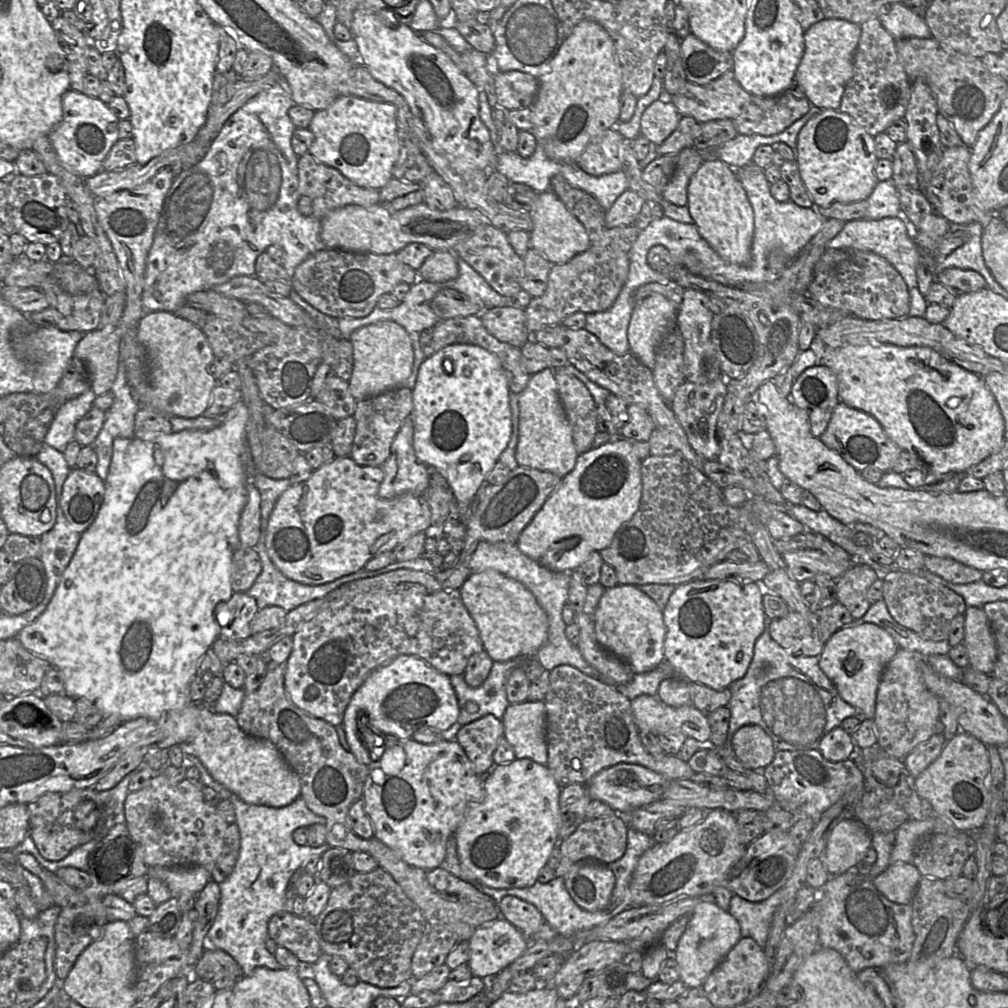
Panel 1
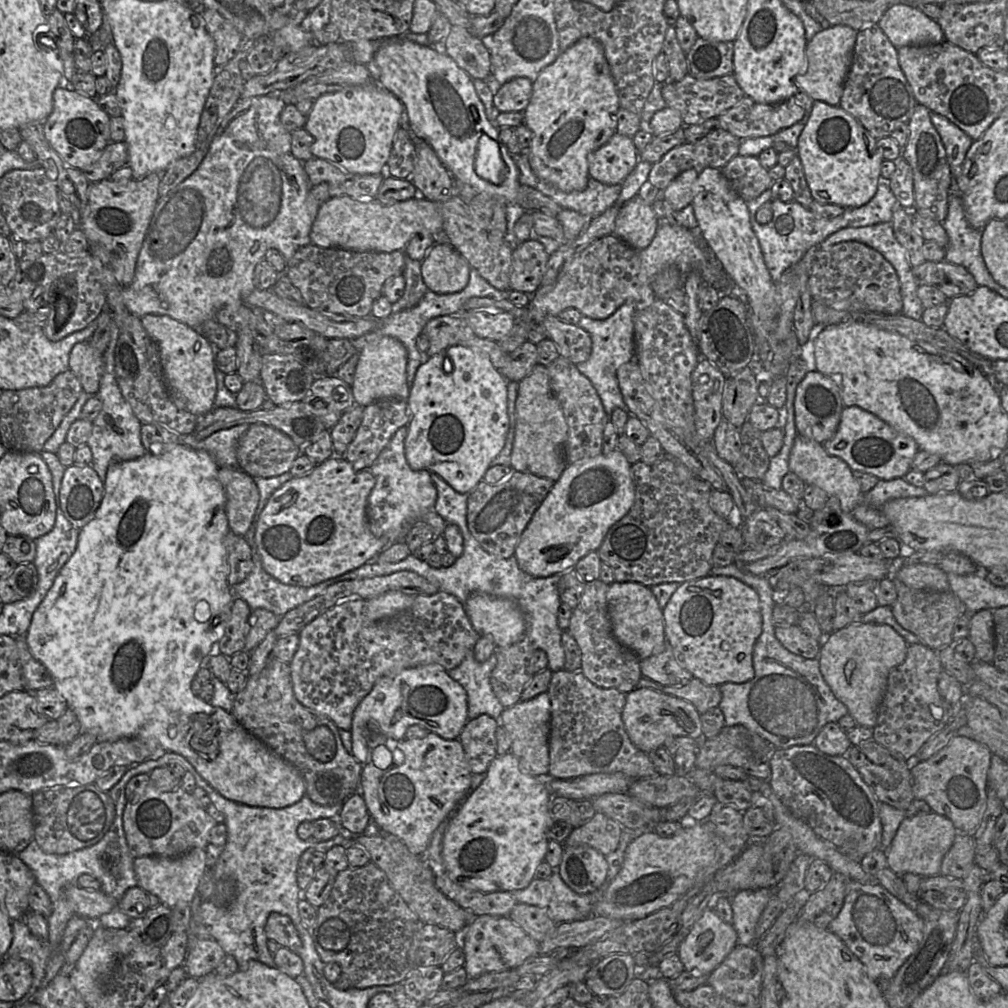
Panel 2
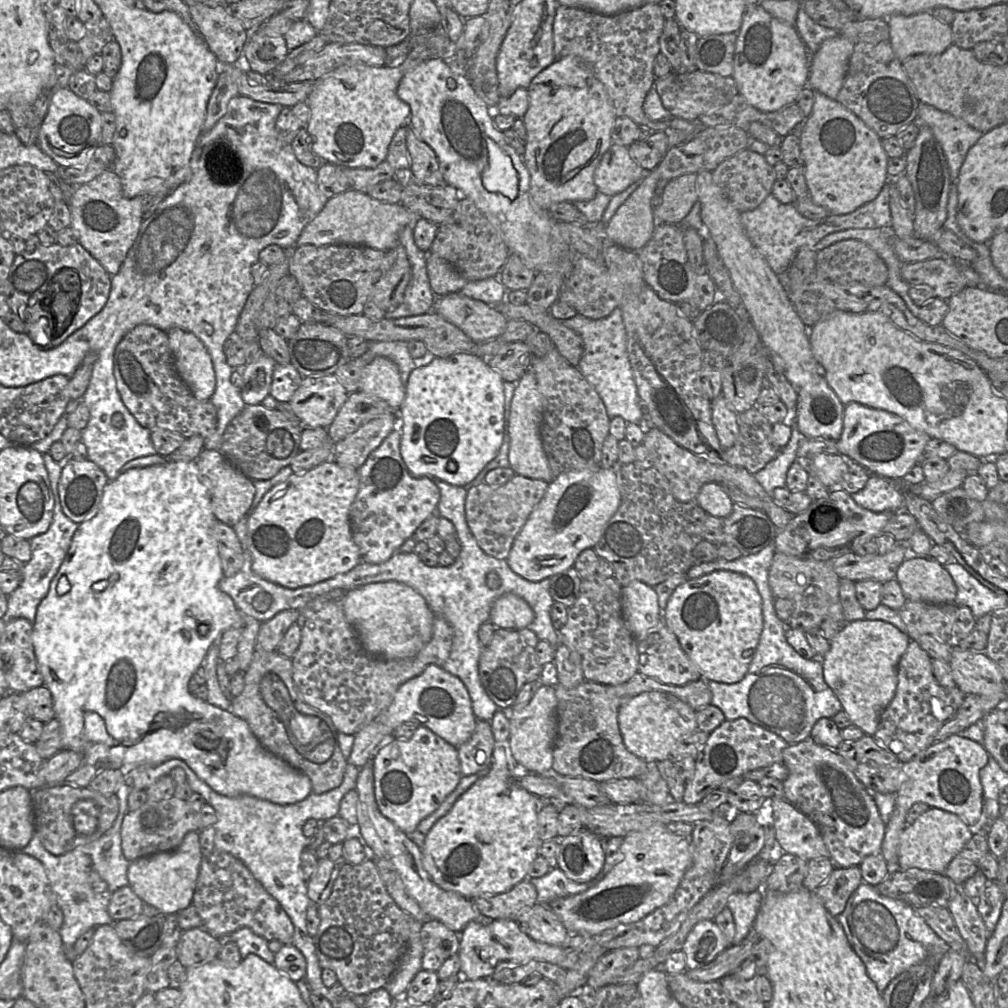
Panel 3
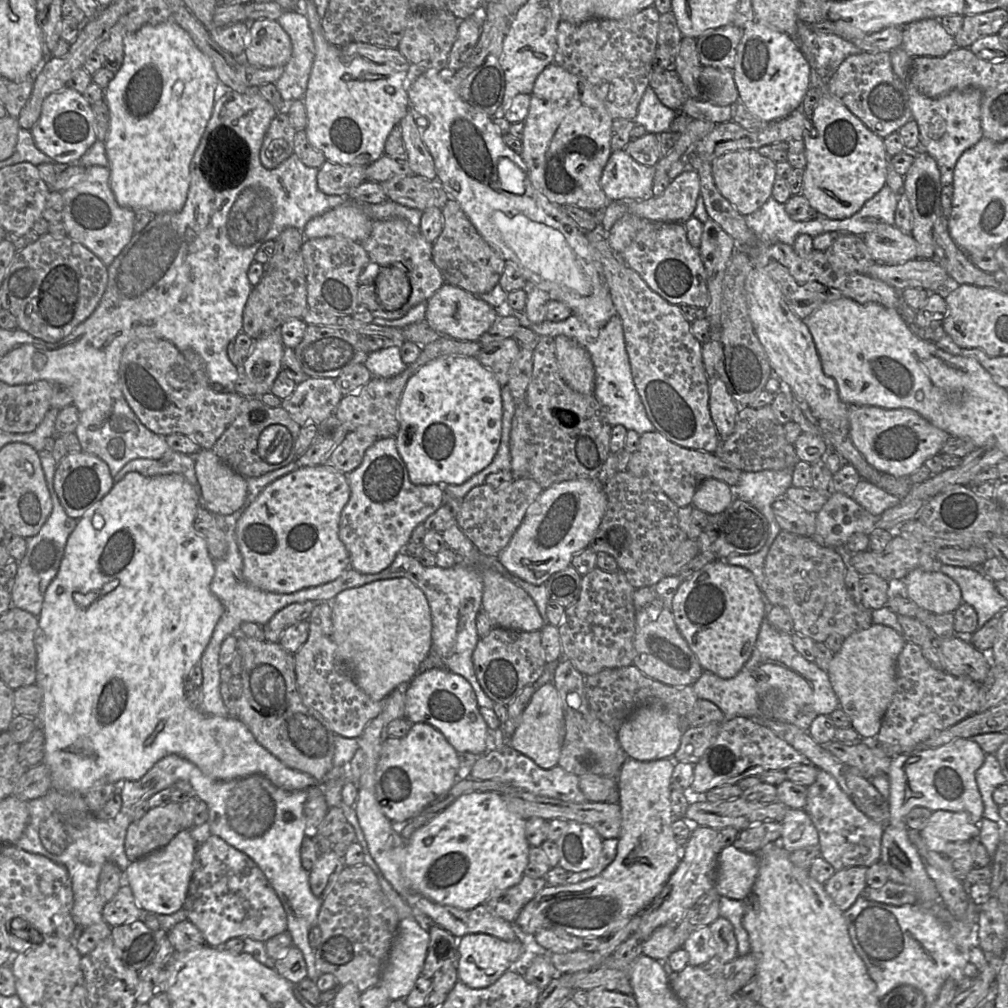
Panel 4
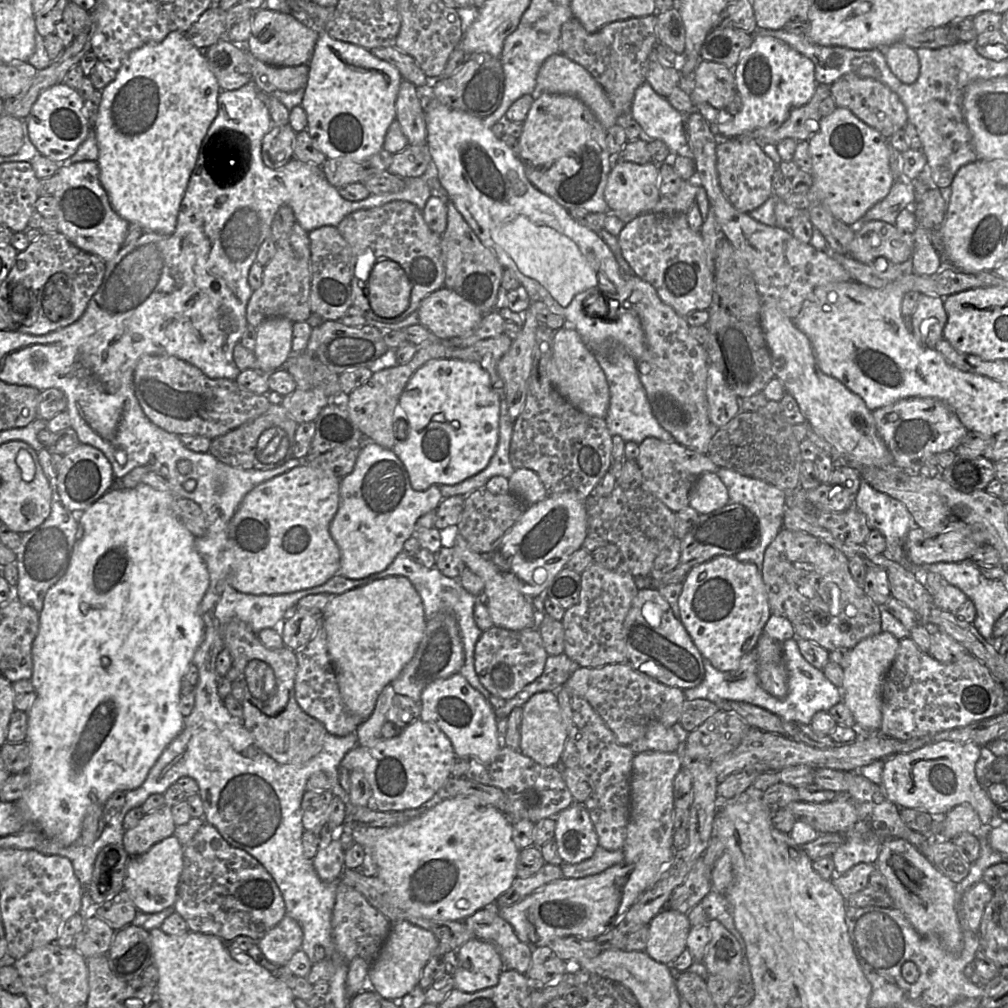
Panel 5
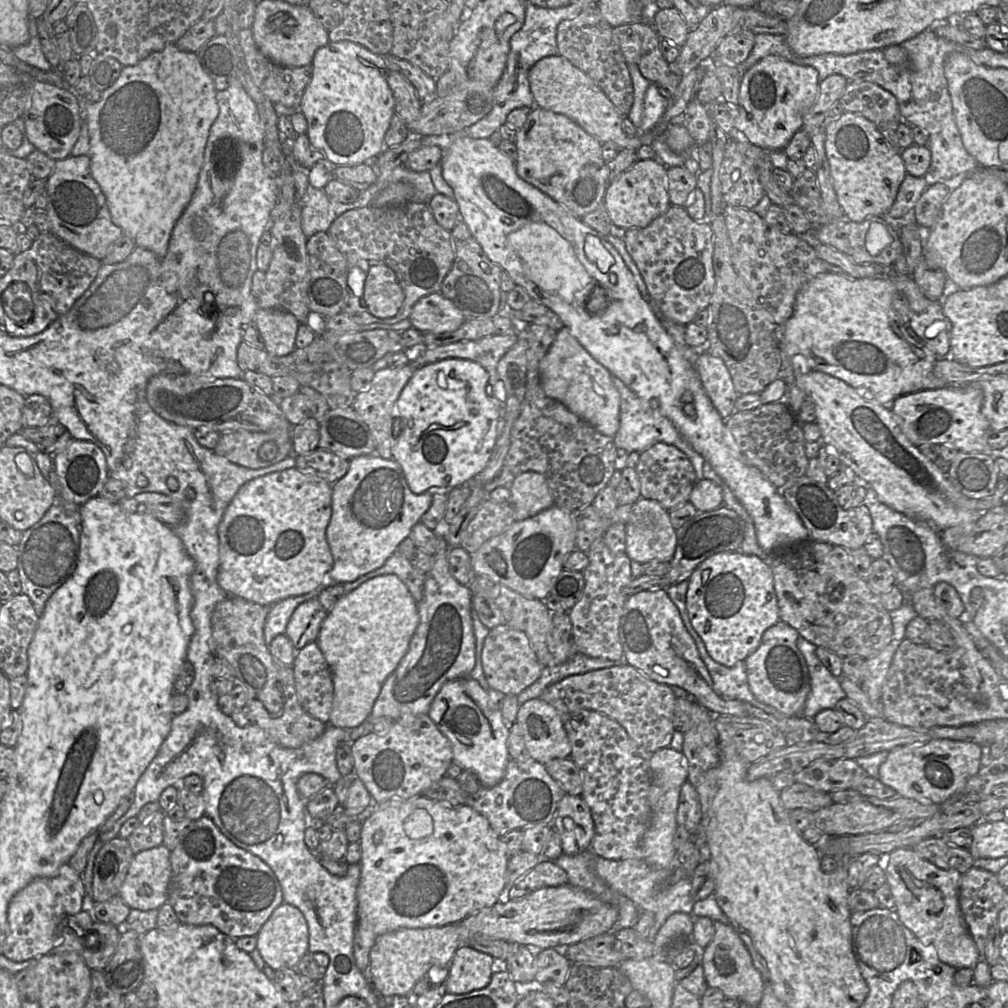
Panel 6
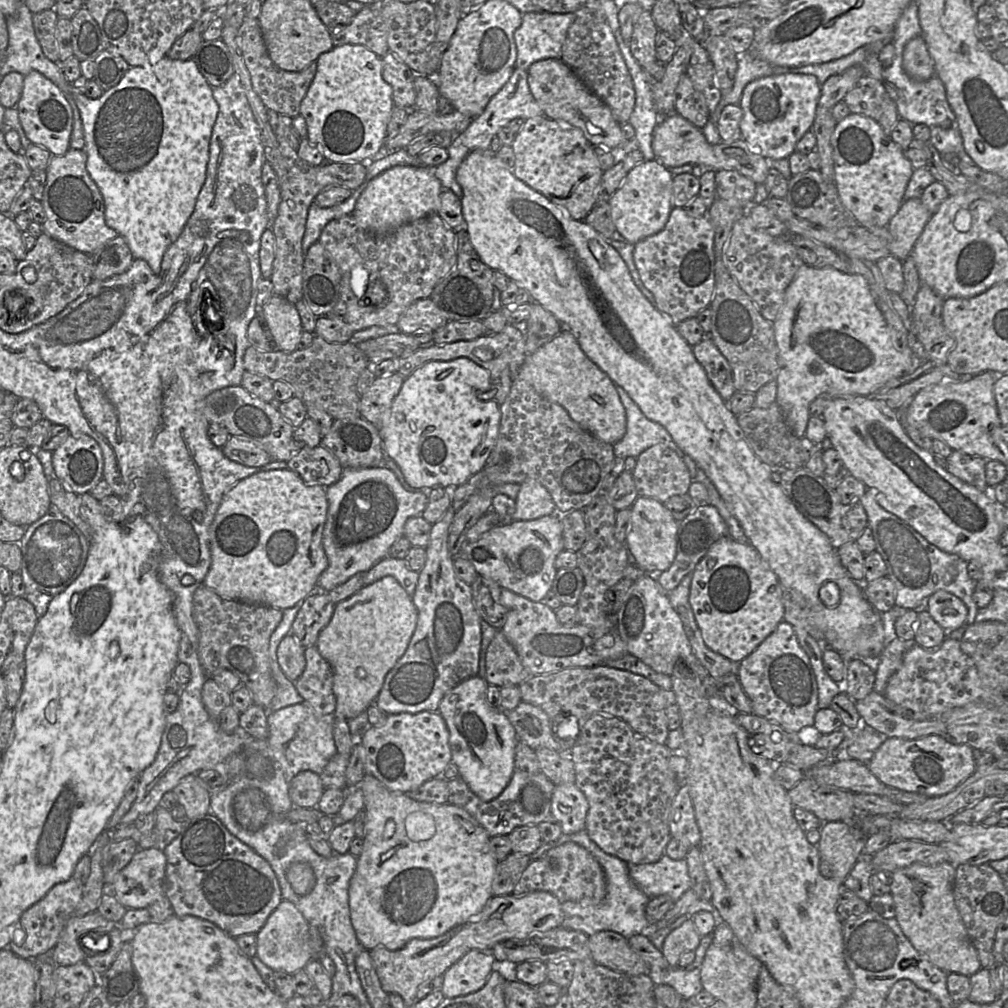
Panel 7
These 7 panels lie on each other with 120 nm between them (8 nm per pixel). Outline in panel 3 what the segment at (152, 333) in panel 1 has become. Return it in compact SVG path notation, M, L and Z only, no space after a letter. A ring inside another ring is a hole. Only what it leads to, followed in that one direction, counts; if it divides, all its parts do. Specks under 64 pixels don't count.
M183 329L165 332L177 373L198 400L210 400L216 389L216 377L206 347L193 333Z

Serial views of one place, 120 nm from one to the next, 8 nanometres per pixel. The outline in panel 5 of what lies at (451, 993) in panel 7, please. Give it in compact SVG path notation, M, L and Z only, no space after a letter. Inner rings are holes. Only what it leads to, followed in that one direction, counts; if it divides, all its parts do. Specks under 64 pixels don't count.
M475 937L462 944L456 956L454 988L472 993L498 983L504 963L492 944Z

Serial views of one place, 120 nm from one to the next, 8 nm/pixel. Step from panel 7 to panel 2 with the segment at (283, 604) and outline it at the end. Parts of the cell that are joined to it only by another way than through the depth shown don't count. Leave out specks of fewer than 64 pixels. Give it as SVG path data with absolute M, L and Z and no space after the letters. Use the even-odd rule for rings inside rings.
M333 456L323 463L316 465L309 473L299 477L292 477L289 481L275 490L262 510L256 525L255 540L264 570L283 584L311 587L352 571L367 562L374 560L377 555L387 547L386 541L373 535L368 526L366 506L375 483L376 479L371 473L370 468L356 468L343 458L343 456Z

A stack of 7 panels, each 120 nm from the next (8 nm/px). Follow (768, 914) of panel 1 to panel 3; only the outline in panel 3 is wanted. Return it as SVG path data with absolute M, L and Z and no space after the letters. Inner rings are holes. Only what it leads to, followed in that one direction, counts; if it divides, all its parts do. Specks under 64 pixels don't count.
M756 889L748 893L734 892L728 897L726 907L730 909L735 924L733 945L739 944L749 932L762 898L762 889Z

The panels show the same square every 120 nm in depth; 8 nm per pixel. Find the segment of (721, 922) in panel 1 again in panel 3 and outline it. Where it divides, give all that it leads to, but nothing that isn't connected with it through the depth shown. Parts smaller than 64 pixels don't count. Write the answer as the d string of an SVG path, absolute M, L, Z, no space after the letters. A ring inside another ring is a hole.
M702 920L698 922L688 933L682 951L685 954L687 969L696 969L711 962L719 953L728 947L724 934L714 920Z

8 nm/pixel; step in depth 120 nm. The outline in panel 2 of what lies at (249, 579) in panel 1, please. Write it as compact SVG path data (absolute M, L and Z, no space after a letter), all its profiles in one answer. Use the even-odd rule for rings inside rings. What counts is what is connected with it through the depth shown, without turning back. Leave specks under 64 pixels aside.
M229 531L224 538L229 564L228 583L232 587L243 582L251 573L254 563L251 548L243 536Z

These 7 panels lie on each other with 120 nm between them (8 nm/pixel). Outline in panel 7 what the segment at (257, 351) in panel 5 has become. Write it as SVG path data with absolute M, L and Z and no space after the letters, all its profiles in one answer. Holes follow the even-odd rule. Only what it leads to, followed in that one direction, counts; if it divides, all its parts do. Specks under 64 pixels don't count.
M273 293L263 306L261 318L274 337L276 349L284 352L298 349L304 330L294 303Z

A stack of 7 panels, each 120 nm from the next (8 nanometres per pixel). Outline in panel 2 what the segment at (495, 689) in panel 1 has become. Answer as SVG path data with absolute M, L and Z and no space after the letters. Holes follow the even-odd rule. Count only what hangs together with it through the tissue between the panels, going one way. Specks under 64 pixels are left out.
M472 649L467 651L459 666L447 671L466 691L469 720L487 714L499 723L505 707L495 696L490 683L490 675L496 664L497 658L494 653L485 662L477 662Z

